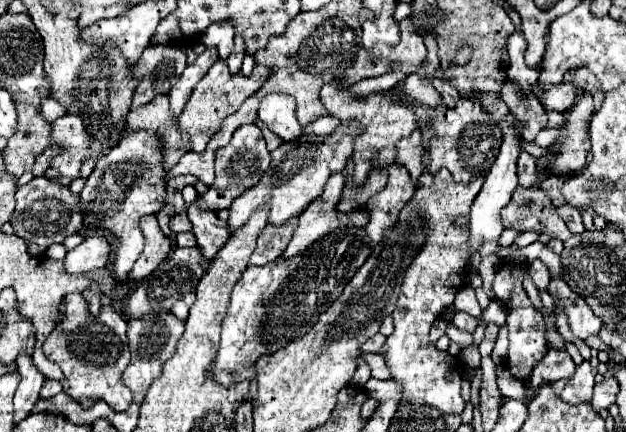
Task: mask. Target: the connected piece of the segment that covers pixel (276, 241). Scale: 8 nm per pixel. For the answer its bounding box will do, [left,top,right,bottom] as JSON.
[250,215,298,265]

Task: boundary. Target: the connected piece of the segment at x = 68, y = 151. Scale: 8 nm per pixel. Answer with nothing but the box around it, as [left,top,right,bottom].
[50,115,126,179]

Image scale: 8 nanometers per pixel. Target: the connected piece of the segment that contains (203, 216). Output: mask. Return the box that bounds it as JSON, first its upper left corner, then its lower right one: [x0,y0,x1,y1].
[188,203,230,259]

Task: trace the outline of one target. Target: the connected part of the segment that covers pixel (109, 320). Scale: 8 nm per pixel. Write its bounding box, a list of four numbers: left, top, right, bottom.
[44,293,132,411]

